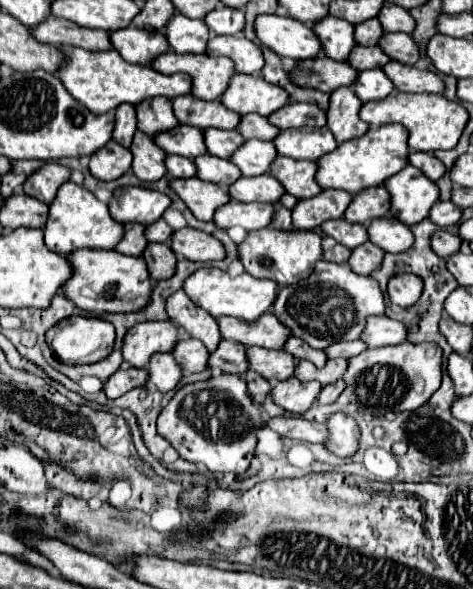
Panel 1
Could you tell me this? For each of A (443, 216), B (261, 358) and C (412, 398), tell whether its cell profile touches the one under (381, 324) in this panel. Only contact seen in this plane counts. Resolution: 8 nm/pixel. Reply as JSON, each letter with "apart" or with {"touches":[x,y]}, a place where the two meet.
{"A":"apart","B":"apart","C":{"touches":[386,345]}}

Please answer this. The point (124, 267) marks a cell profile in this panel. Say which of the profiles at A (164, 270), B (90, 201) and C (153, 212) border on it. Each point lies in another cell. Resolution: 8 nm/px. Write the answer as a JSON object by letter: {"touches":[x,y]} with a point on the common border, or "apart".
{"A":{"touches":[146,268]},"B":{"touches":[89,248]},"C":"apart"}

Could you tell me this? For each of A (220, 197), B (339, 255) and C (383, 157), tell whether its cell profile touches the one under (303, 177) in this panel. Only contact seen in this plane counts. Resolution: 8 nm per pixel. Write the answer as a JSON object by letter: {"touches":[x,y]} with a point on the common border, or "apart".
{"A":"apart","B":"apart","C":{"touches":[314,176]}}

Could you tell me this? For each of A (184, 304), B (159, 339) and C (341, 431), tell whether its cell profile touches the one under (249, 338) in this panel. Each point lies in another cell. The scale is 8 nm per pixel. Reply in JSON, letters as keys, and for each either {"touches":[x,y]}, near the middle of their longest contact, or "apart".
{"A":{"touches":[218,329]},"B":"apart","C":"apart"}

